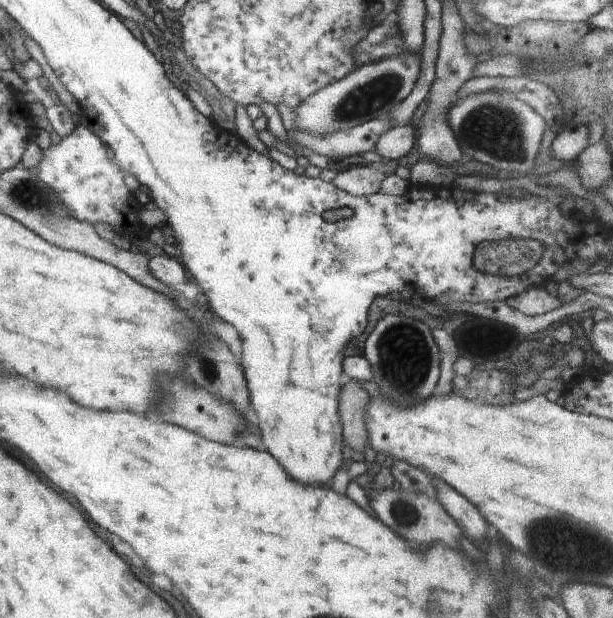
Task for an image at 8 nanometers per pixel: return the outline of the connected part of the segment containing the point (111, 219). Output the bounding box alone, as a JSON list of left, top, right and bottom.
[32,124,131,231]

